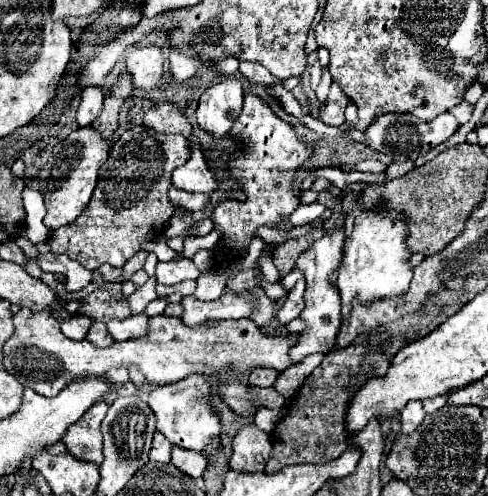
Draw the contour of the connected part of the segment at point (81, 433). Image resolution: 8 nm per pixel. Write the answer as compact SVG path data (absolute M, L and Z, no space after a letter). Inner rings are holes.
M97 402L93 404L73 426L67 428L61 442L65 444L67 452L83 462L101 464L103 460L103 438L101 438L101 420L107 414L107 404Z

